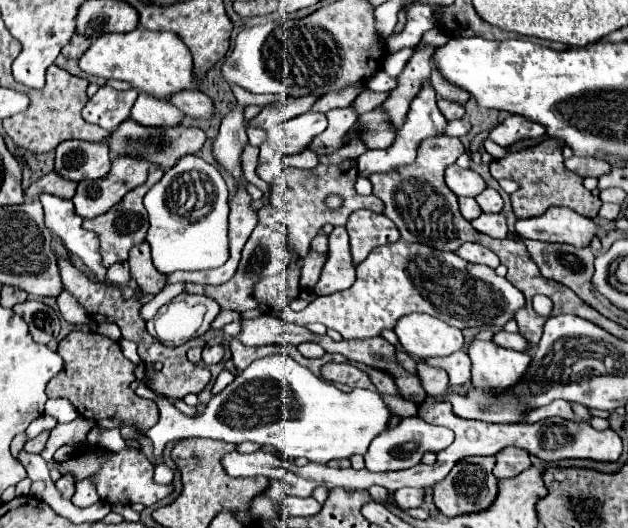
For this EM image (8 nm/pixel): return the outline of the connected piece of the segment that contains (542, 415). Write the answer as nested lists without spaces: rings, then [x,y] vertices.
[[[553,400],[551,404],[529,412],[529,414],[527,414],[527,422],[539,422],[539,420],[553,418],[553,416],[559,416],[559,418],[571,420],[571,422],[577,420],[575,414],[573,414],[573,410],[571,410],[571,406],[569,406],[569,402],[565,402],[565,400]]]

